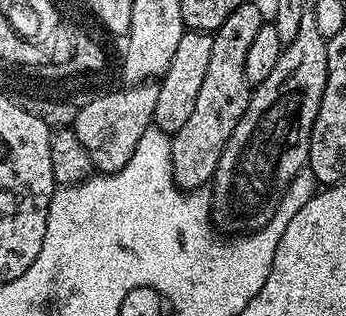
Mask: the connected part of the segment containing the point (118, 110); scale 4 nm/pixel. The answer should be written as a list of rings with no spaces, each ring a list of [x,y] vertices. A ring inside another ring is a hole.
[[[155,82],[138,83],[121,86],[121,91],[112,91],[109,95],[89,98],[87,105],[81,109],[71,128],[76,132],[78,141],[90,153],[93,168],[100,173],[111,173],[122,169],[146,129],[153,126],[154,104],[158,101],[158,86]]]

